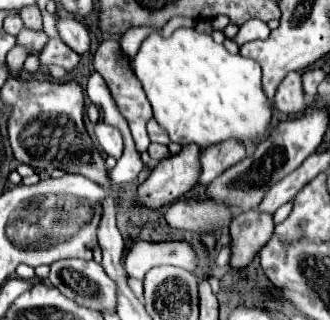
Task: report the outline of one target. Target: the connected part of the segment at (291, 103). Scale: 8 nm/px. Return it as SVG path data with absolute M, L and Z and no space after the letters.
M291 71L285 75L281 85L277 87L275 93L275 107L279 111L287 113L299 113L305 109L305 99L303 99L303 89L301 89L301 73Z

